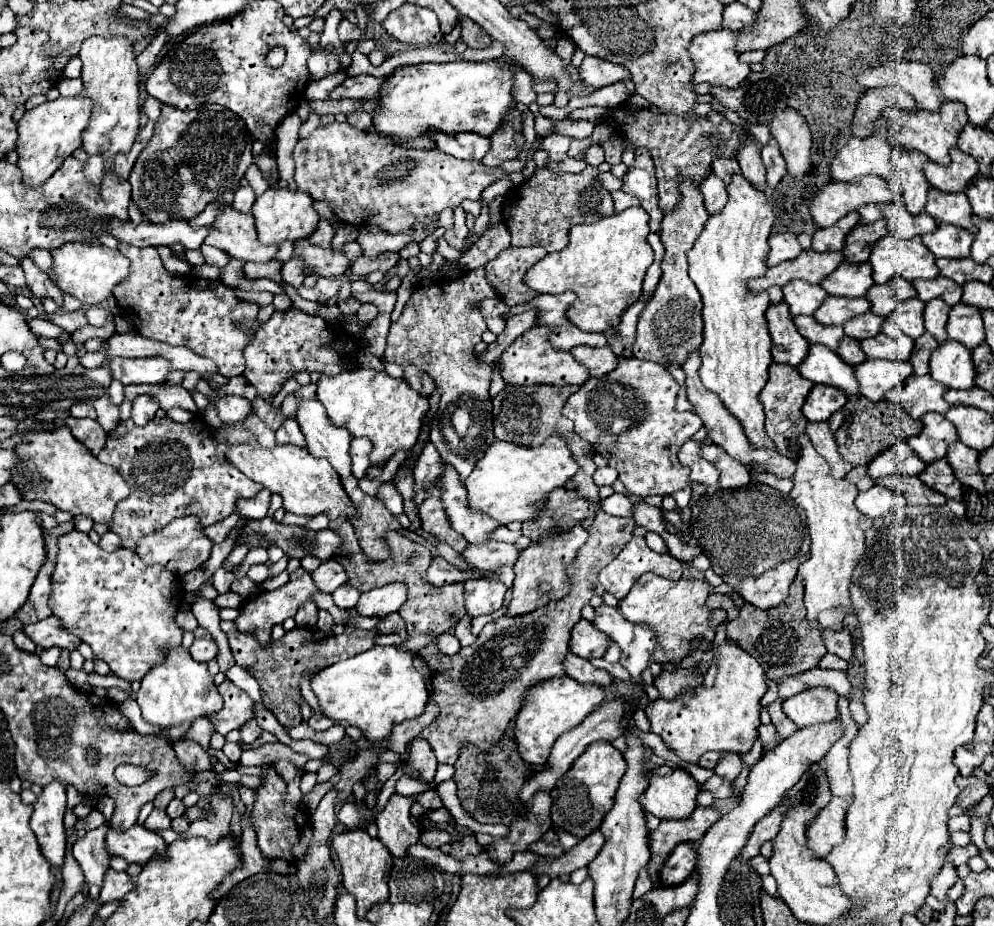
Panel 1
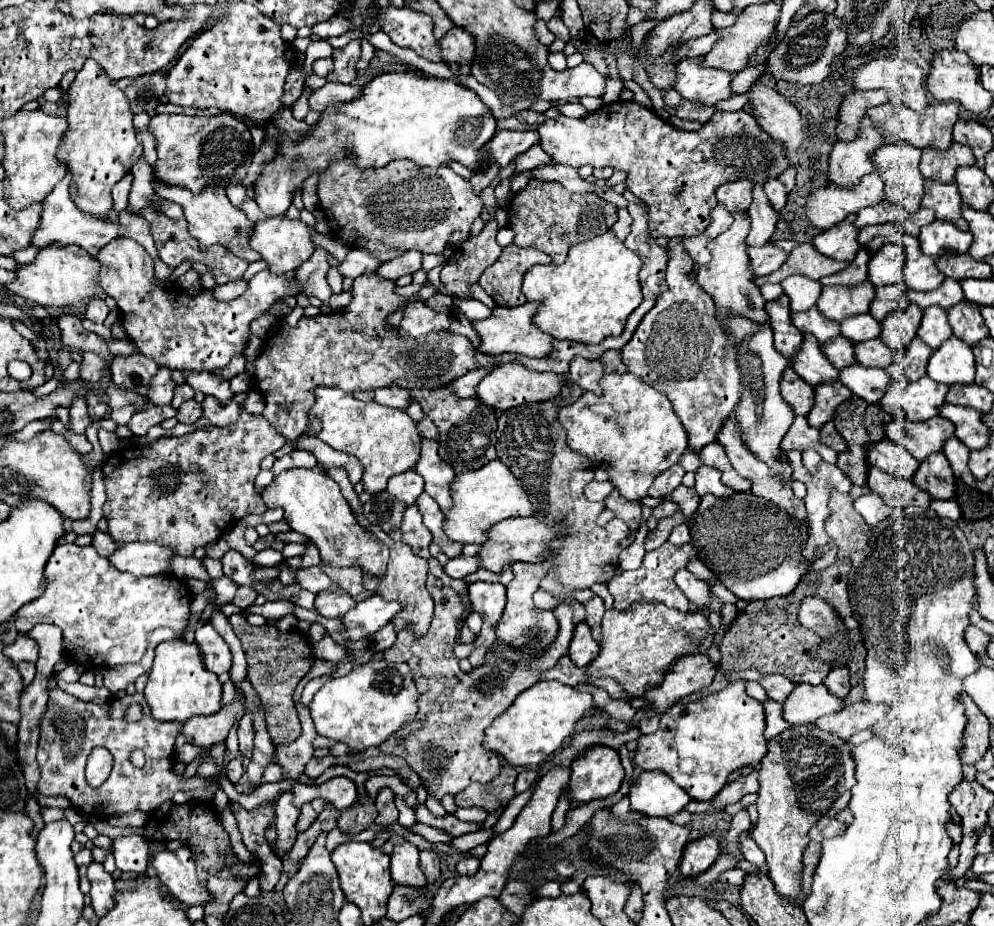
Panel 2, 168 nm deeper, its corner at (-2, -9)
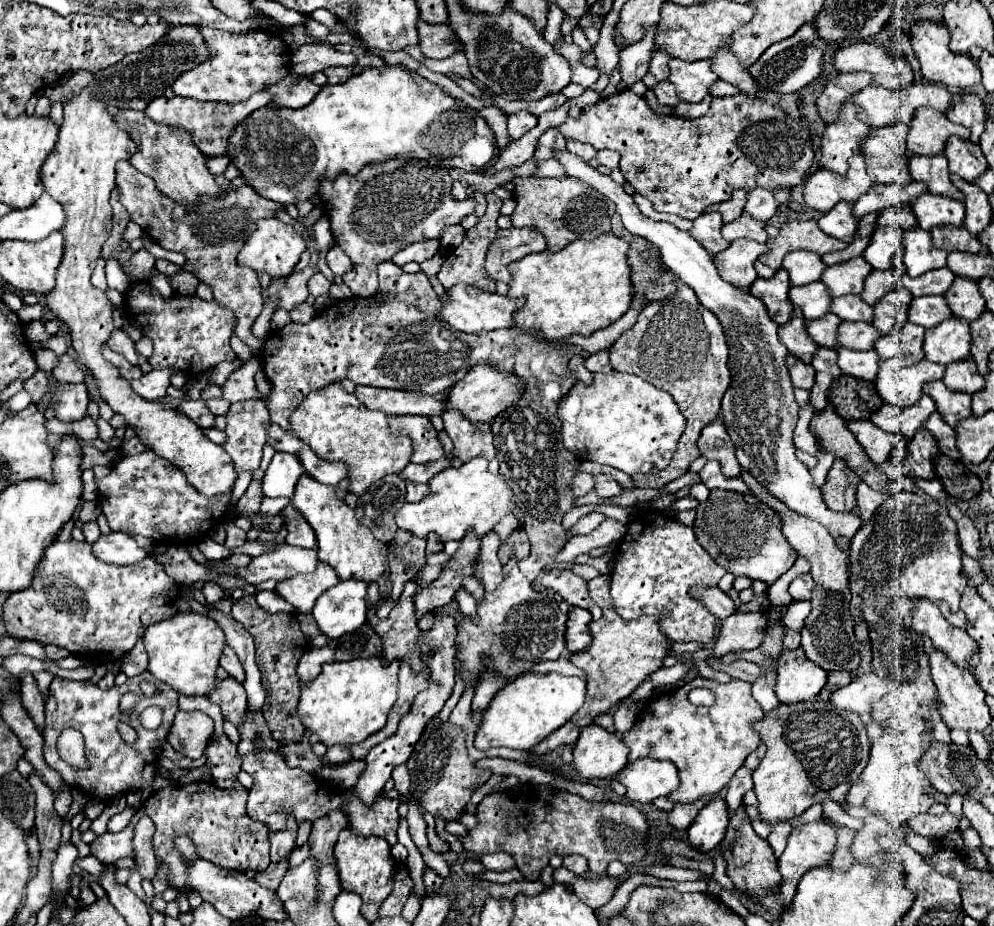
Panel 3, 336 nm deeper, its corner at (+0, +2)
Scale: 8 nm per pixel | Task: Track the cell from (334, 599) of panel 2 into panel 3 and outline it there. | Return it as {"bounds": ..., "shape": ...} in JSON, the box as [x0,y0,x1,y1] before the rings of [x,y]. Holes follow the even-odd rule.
{"bounds":[275,562,339,612],"shape":[[[319,562],[313,574],[299,574],[277,582],[275,592],[291,606],[295,606],[299,612],[311,612],[315,600],[335,584],[339,584],[339,576],[335,574],[335,570]]]}

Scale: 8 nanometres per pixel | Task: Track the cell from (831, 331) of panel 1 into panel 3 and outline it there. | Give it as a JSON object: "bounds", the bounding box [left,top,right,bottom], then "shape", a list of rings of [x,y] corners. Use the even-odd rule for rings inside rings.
{"bounds":[789,280,833,320],"shape":[[[821,280],[805,284],[805,286],[791,286],[789,298],[793,304],[797,304],[803,310],[803,316],[807,320],[815,320],[827,314],[829,304],[833,300],[827,286],[823,286]]]}

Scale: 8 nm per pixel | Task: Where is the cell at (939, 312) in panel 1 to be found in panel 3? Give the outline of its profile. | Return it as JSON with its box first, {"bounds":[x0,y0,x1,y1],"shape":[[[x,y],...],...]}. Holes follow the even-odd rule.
{"bounds":[909,296,953,328],"shape":[[[943,296],[913,298],[913,302],[909,306],[909,322],[919,324],[923,328],[933,328],[951,316],[953,314]]]}

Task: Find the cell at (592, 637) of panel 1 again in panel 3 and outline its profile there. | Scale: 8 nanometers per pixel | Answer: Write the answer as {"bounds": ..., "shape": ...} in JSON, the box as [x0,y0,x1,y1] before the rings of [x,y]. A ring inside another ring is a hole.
{"bounds":[565,608,591,652],"shape":[[[569,608],[567,616],[567,632],[565,632],[565,646],[569,652],[583,650],[591,640],[587,624],[591,622],[591,614],[585,608]]]}

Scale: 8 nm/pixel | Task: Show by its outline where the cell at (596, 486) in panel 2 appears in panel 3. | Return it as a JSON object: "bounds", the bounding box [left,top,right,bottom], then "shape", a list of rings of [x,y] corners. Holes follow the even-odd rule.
{"bounds":[571,472,593,496],"shape":[[[577,472],[571,482],[571,492],[575,496],[585,496],[591,490],[593,490],[593,476],[585,474],[585,472]]]}

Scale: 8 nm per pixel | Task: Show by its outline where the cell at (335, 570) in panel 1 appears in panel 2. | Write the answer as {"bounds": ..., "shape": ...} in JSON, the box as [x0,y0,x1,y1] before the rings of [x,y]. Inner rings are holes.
{"bounds":[295,567,333,593],"shape":[[[321,567],[301,569],[301,571],[295,573],[295,577],[297,577],[297,583],[299,583],[303,589],[311,591],[311,593],[327,591],[327,589],[331,589],[331,585],[333,585],[333,581],[323,573]]]}

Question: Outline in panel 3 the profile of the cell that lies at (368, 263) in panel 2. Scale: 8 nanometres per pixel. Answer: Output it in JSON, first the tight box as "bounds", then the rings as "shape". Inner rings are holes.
{"bounds":[325,246,351,276],"shape":[[[339,246],[331,248],[325,254],[325,262],[327,262],[327,266],[331,268],[331,272],[335,276],[343,276],[343,274],[347,274],[351,270],[351,260],[349,260],[349,256]]]}

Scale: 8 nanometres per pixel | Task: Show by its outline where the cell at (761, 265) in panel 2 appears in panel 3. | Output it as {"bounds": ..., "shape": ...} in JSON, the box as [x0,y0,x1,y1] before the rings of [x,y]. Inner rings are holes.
{"bounds":[713,238,769,290],"shape":[[[741,238],[741,240],[735,240],[727,250],[715,254],[713,262],[723,280],[727,280],[729,284],[737,288],[749,290],[749,286],[757,278],[753,262],[767,250],[769,250],[767,244],[759,244],[759,242]]]}

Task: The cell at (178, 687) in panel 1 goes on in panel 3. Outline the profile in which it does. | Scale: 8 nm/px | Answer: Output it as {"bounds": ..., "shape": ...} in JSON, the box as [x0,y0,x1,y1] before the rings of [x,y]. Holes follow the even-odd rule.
{"bounds":[145,612,225,694],"shape":[[[177,612],[167,620],[151,624],[145,632],[145,648],[149,654],[149,672],[161,682],[175,688],[179,694],[201,694],[213,690],[215,670],[225,648],[221,626],[199,612]]]}

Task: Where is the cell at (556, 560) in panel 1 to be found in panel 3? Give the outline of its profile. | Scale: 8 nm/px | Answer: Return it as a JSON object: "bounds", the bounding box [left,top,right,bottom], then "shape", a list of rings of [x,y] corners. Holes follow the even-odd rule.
{"bounds":[455,558,567,690],"shape":[[[511,558],[503,566],[503,582],[493,592],[485,592],[477,604],[475,618],[465,616],[457,624],[455,646],[465,690],[479,684],[485,672],[485,656],[503,680],[515,678],[539,662],[557,660],[565,650],[565,622],[567,616],[559,610],[559,604],[551,600],[547,592],[535,592],[529,580],[519,572],[517,560]]]}

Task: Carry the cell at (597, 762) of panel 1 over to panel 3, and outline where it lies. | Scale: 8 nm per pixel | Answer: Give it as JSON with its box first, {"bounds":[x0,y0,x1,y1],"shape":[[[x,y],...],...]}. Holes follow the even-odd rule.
{"bounds":[573,724,629,778],"shape":[[[591,724],[581,730],[573,748],[575,768],[581,778],[613,778],[627,764],[629,750],[617,734]]]}

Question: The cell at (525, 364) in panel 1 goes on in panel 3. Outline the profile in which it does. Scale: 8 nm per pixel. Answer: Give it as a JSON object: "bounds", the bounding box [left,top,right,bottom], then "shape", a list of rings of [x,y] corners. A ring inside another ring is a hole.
{"bounds":[445,364,525,424],"shape":[[[479,364],[479,366],[473,366],[473,370],[469,370],[463,380],[459,380],[457,384],[453,384],[449,388],[445,406],[447,406],[447,410],[457,408],[469,422],[475,422],[475,424],[491,422],[497,414],[501,414],[509,406],[517,404],[523,390],[525,390],[523,378],[519,378],[515,374],[507,374],[507,372],[497,372],[487,364]]]}

